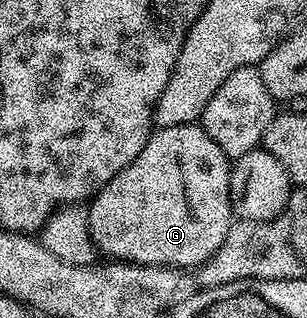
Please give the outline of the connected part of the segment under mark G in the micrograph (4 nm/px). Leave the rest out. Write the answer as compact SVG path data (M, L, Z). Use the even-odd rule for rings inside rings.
M199 124L157 128L146 147L91 198L88 209L93 240L112 255L153 267L199 267L216 254L230 231L234 214L228 194L230 159Z

